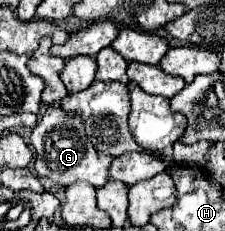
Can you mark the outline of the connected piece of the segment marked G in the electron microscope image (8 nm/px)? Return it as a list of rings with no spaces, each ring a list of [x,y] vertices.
[[[48,107],[44,117],[34,125],[30,143],[36,151],[36,161],[34,169],[40,177],[48,177],[58,185],[72,185],[74,181],[86,181],[90,185],[104,187],[108,181],[108,169],[112,163],[110,155],[96,153],[94,145],[90,145],[86,133],[84,133],[84,123],[78,117],[78,113],[66,113],[60,107]]]

